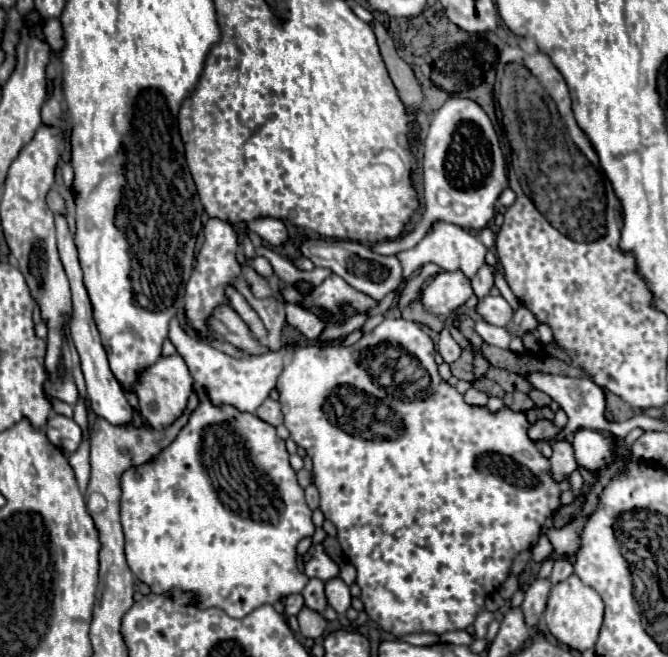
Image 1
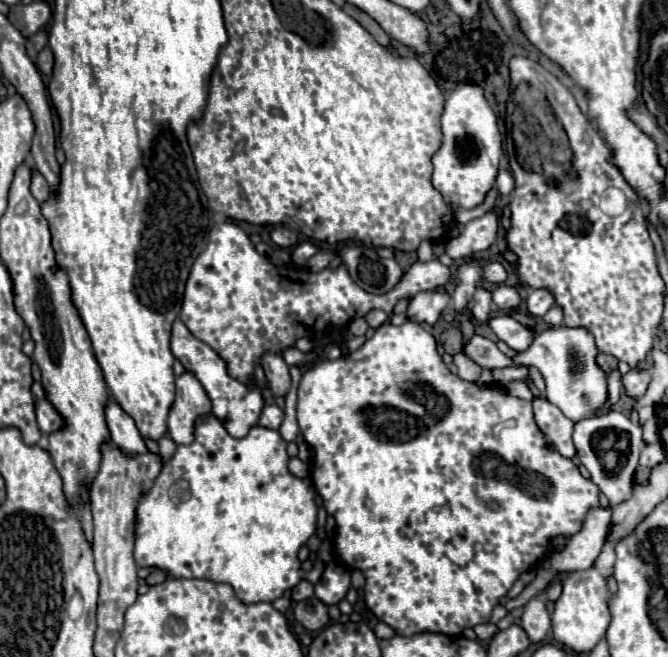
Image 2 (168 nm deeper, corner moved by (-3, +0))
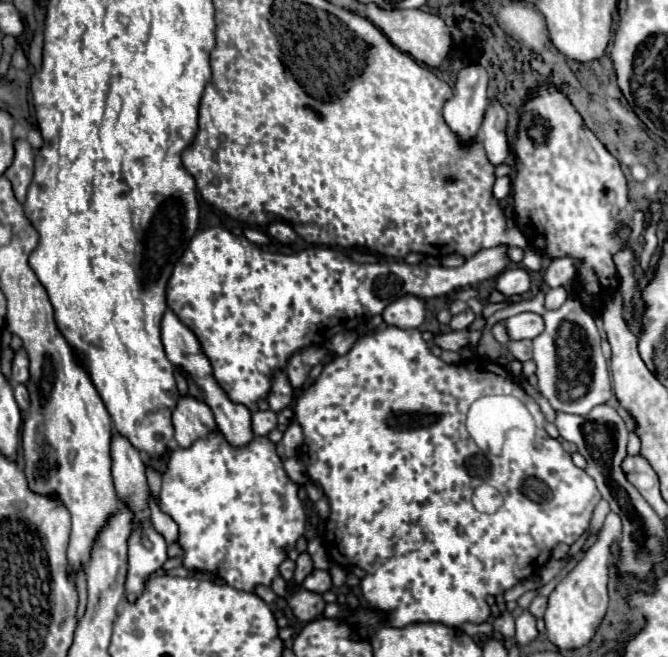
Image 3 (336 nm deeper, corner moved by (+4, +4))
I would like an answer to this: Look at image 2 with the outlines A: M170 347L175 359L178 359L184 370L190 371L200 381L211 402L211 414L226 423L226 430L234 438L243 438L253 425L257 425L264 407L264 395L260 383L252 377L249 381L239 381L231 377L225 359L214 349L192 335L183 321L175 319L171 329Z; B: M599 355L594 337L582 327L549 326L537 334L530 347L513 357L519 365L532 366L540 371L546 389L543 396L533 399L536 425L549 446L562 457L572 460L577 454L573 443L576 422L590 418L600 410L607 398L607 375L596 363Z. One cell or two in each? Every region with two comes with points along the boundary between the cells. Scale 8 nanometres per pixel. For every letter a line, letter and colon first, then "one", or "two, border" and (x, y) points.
A: one
B: two, border (543, 395), (559, 409), (575, 422)

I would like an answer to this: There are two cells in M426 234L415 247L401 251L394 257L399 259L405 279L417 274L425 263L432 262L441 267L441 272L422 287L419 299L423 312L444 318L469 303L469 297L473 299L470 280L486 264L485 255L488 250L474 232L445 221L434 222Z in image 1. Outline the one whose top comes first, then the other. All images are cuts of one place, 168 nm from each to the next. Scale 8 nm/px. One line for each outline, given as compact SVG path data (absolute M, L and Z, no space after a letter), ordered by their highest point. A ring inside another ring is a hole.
M438 221L432 224L426 234L415 247L410 250L401 251L394 256L399 259L405 279L409 279L417 274L425 263L432 262L441 267L441 270L447 272L463 272L463 276L471 280L478 273L480 267L486 264L485 255L488 250L474 232L465 230L452 223Z
M441 270L422 287L419 299L423 312L444 318L469 303L469 297L473 299L474 293L463 272Z

